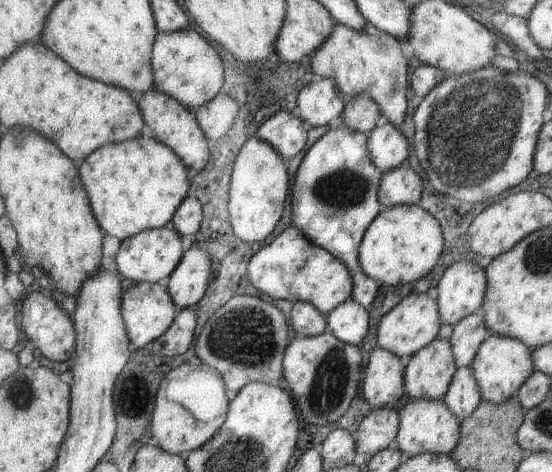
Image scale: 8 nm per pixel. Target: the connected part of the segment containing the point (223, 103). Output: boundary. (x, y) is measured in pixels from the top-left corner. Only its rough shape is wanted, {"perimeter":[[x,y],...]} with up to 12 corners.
{"perimeter":[[217,92],[193,110],[210,141],[225,135],[237,117],[232,96]]}

